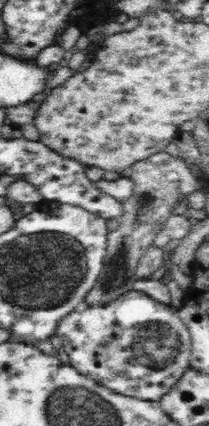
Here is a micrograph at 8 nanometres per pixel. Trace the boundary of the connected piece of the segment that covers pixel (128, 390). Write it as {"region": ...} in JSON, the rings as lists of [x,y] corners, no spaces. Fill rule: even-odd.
{"region":[[[131,291],[125,294],[122,294],[119,298],[116,298],[114,301],[105,303],[101,305],[91,305],[77,307],[75,310],[72,310],[69,314],[66,314],[59,322],[57,326],[56,336],[61,339],[62,346],[64,347],[67,356],[69,356],[70,365],[73,368],[76,368],[81,374],[88,376],[93,379],[95,382],[98,382],[99,385],[105,386],[107,389],[111,389],[113,392],[119,394],[124,394],[125,396],[139,398],[141,400],[150,400],[158,401],[161,397],[165,396],[173,386],[179,382],[179,378],[189,370],[189,360],[192,357],[190,353],[190,335],[189,330],[185,330],[185,322],[177,316],[177,313],[171,306],[161,304],[157,302],[154,298],[151,298],[148,294],[145,294],[141,291]]]}

